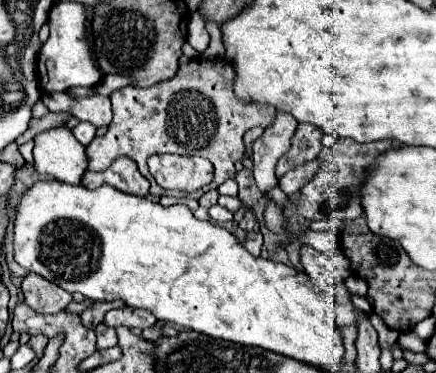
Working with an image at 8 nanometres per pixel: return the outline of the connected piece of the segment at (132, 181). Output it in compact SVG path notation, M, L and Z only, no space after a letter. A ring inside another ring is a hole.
M117 157L109 169L99 171L99 173L85 171L81 177L81 185L87 189L97 189L101 187L101 183L107 183L129 195L143 197L149 191L149 181L139 173L137 163L129 157Z

